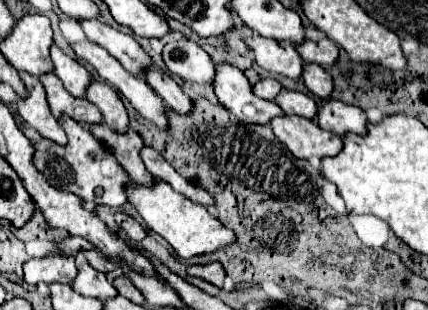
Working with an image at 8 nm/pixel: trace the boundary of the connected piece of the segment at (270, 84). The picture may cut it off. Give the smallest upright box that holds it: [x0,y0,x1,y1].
[252,79,282,101]

